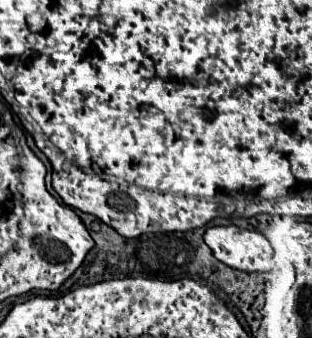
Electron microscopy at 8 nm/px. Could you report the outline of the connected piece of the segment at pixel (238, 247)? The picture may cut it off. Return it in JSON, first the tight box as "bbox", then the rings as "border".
{"bbox":[203,226,273,272],"border":[[[209,226],[203,234],[205,244],[213,256],[243,272],[269,272],[273,248],[269,240],[255,230],[243,230],[237,226]]]}

